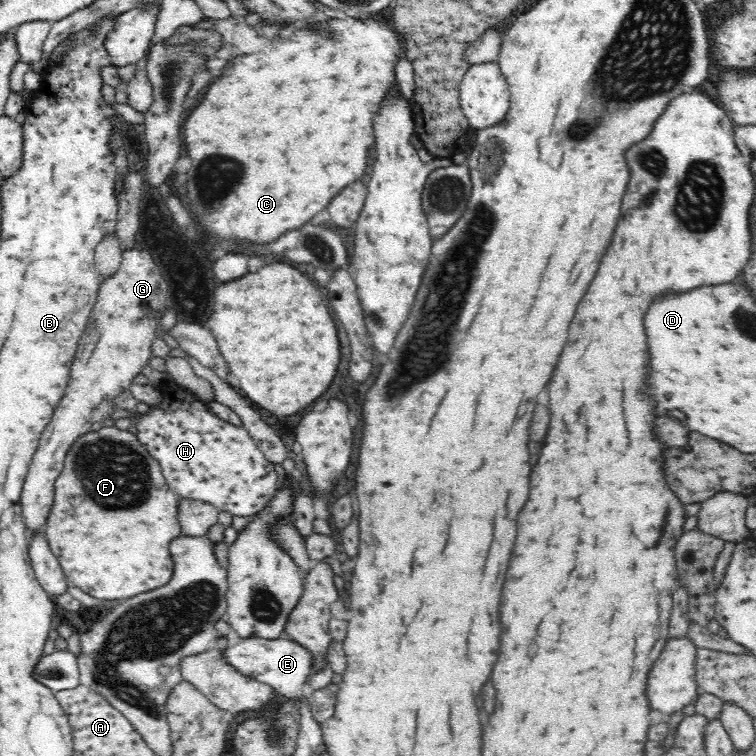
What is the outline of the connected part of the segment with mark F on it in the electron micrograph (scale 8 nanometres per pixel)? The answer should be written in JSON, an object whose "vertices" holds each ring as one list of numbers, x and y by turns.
{"vertices":[[104,426,104,428,96,430,96,432,88,432,88,434,79,436,70,447,70,450,68,450,62,472,56,478,55,484,54,504,50,508,50,514,48,514,48,520,44,524,43,532,46,534,46,541,50,544,52,552,60,560,60,566,62,566,70,586,76,586,82,592,86,592,88,596,98,598,98,600,116,600,116,598,132,598,136,594,150,592,154,588,160,588,160,586,168,584,168,580,172,578,173,564,172,560,170,560,168,544,170,544,172,538,178,538,178,536,182,535,181,525,177,516,180,497,168,486,160,463,144,448,133,429,125,431,115,426]]}

